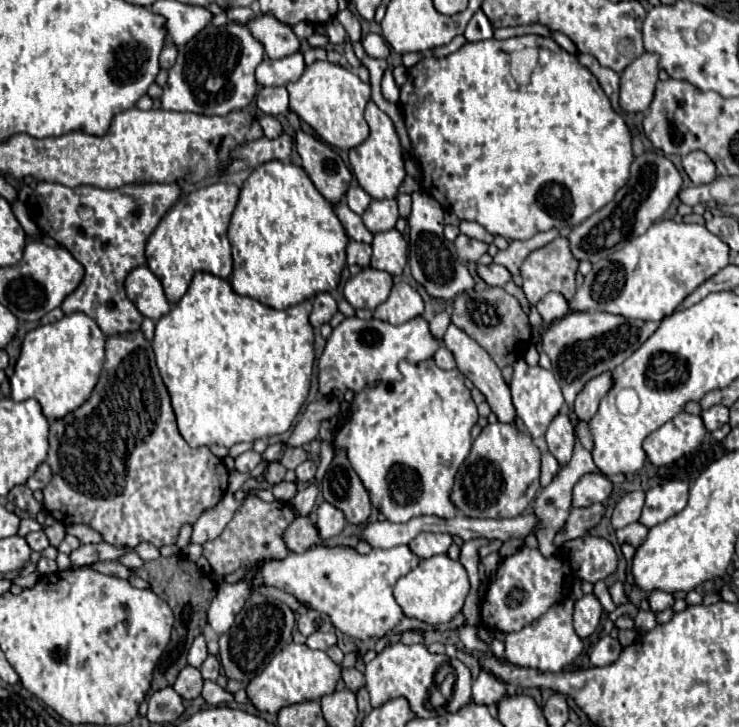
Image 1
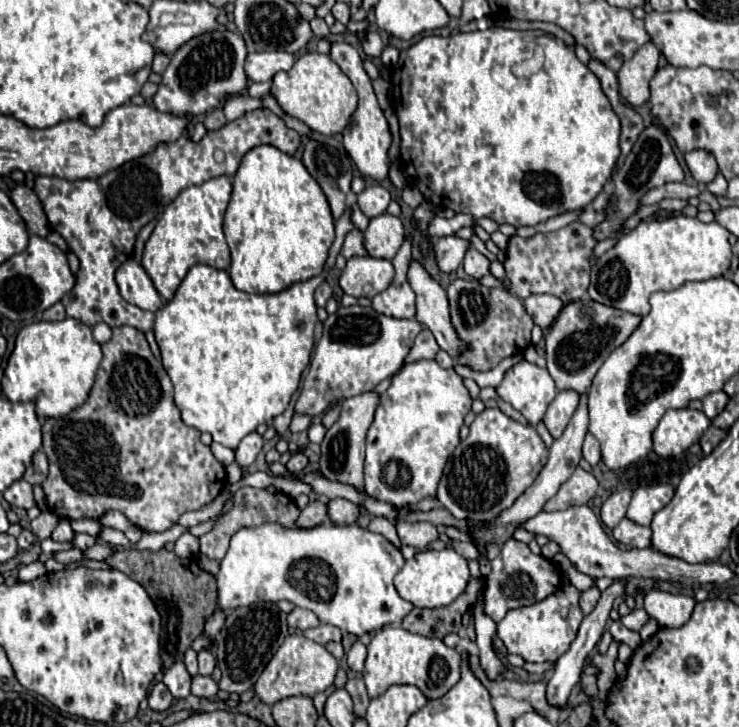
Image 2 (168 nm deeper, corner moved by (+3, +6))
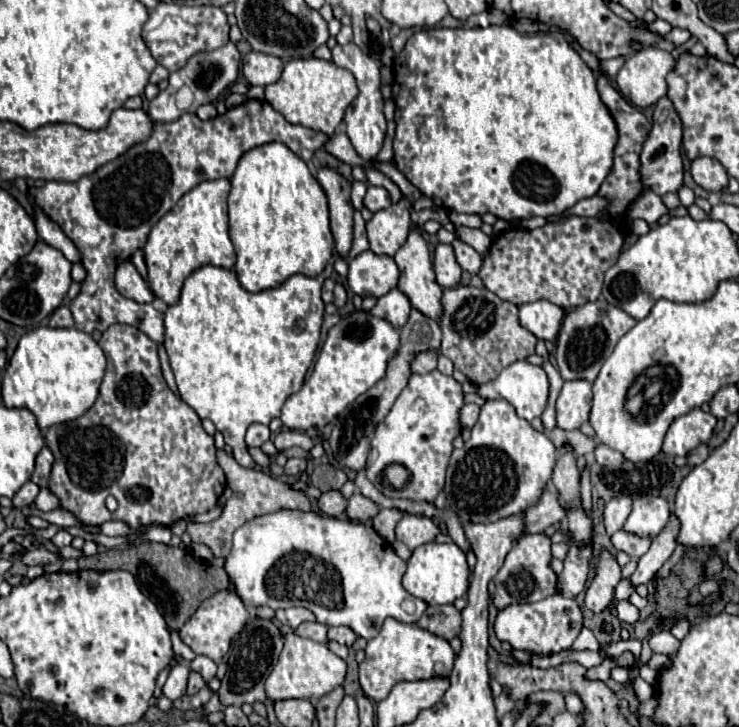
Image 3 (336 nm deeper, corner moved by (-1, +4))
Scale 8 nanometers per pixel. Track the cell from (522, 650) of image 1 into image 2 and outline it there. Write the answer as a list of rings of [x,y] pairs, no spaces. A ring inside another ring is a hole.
[[[564,584],[554,596],[548,596],[538,604],[508,612],[506,618],[498,622],[496,636],[504,642],[508,652],[520,654],[526,662],[556,662],[574,642],[584,618],[578,606],[578,598],[580,592],[572,584]]]

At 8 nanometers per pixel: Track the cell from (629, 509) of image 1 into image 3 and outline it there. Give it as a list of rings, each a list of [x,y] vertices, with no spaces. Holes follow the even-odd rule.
[[[612,498],[606,504],[606,508],[604,508],[604,526],[606,526],[606,532],[608,534],[618,532],[624,526],[630,510],[632,510],[632,500],[630,498]]]

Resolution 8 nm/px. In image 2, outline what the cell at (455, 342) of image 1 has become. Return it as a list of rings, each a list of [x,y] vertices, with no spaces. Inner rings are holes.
[[[410,262],[408,280],[412,290],[416,292],[416,320],[422,326],[430,328],[442,350],[446,350],[452,358],[460,358],[466,352],[468,344],[460,338],[450,322],[444,288],[428,276],[420,262]]]

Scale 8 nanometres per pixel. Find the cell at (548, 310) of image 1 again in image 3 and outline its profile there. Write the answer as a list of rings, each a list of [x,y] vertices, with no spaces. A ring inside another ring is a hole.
[[[546,300],[522,304],[518,308],[520,324],[528,332],[532,332],[536,338],[546,340],[546,342],[556,340],[562,318],[564,318],[564,310],[560,306],[554,306],[552,302],[546,302]]]

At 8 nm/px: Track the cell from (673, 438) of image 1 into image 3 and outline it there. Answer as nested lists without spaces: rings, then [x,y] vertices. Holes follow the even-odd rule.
[[[694,408],[692,412],[676,418],[666,432],[662,452],[670,456],[686,456],[700,444],[706,444],[714,432],[716,416]]]

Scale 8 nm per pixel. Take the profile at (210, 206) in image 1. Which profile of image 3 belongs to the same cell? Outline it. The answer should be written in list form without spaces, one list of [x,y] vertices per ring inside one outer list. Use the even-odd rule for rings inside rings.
[[[226,178],[200,182],[196,188],[186,192],[166,216],[162,216],[152,226],[148,240],[142,248],[148,266],[148,286],[154,296],[164,300],[168,306],[178,302],[184,280],[196,268],[204,264],[232,268],[236,264],[234,246],[228,236],[228,192],[230,182]]]

